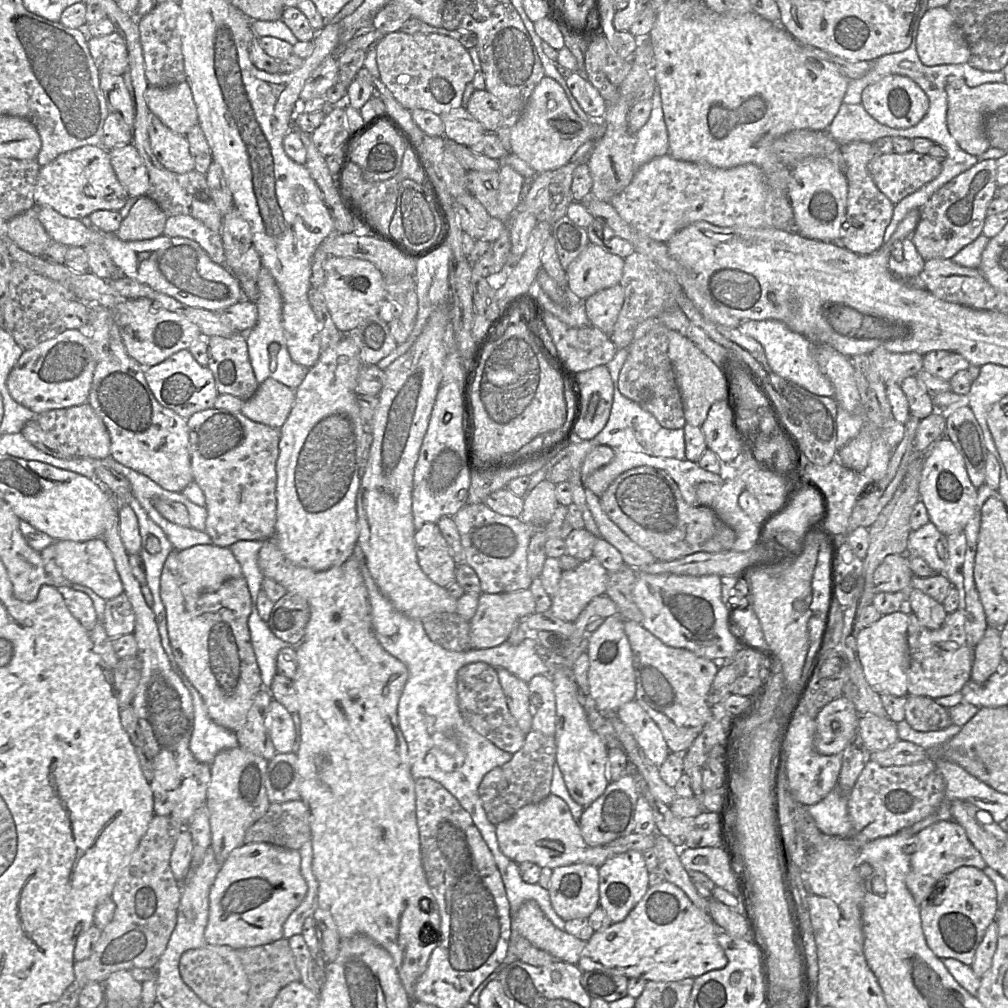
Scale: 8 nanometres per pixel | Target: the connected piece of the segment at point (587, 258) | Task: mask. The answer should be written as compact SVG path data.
M593 243L568 266L567 290L584 301L595 293L618 285L624 259Z

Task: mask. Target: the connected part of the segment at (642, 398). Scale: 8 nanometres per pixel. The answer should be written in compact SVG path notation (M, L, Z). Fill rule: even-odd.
M656 325L642 338L630 344L627 359L619 374L618 387L622 395L650 412L662 427L681 429L685 426L686 420L682 399L668 356L668 332L666 326Z

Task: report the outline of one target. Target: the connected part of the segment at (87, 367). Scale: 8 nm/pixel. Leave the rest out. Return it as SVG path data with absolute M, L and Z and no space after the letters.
M78 329L62 331L56 337L24 350L7 377L11 397L36 415L49 410L87 403L96 366L91 338Z

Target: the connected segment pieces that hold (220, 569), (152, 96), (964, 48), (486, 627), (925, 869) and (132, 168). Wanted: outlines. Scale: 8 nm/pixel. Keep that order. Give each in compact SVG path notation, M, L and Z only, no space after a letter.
M202 544L178 551L181 591L184 597L214 592L231 579L244 577L242 568L227 547Z
M187 81L169 87L148 86L145 97L151 114L157 116L173 132L186 135L198 124L197 108Z
M946 7L928 8L920 19L916 50L926 66L968 63L969 46Z
M530 589L504 593L481 593L475 615L469 621L470 649L487 649L507 641L519 619L535 613L535 600Z
M954 820L935 822L914 835L905 846L910 856L910 870L906 876L906 886L917 906L936 897L944 877L961 866L971 866L983 870L987 865L981 854L970 842L966 831Z
M133 143L109 150L111 165L115 174L130 197L147 194L149 174Z

